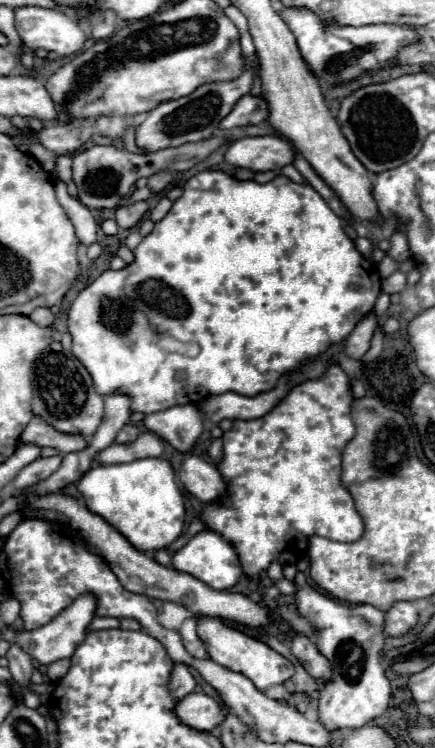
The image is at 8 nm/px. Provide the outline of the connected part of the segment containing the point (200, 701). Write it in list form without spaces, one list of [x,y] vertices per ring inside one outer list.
[[[188,694],[176,702],[174,712],[182,724],[196,730],[212,730],[224,718],[220,704],[206,694]]]

